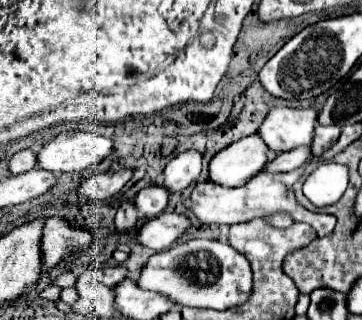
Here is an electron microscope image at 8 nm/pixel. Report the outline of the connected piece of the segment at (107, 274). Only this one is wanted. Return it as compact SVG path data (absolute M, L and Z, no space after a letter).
M118 265L118 267L106 267L106 269L102 269L100 273L102 273L102 283L104 283L106 287L114 287L114 285L118 285L118 283L126 277L128 269Z

